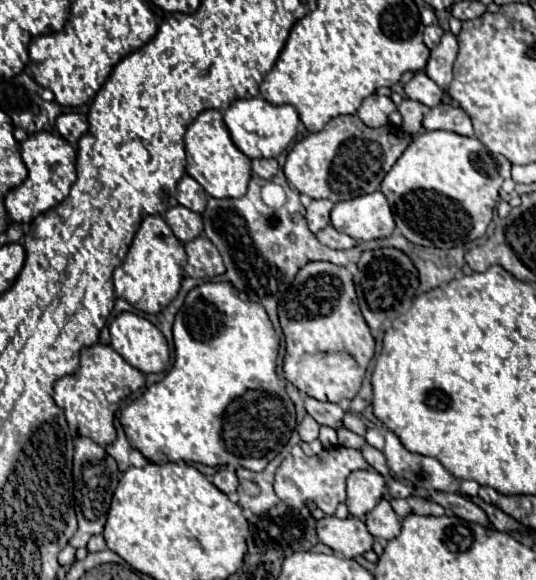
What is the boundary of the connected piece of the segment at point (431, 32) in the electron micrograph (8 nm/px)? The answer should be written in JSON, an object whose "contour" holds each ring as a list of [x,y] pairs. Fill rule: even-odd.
{"contour":[[[438,24],[426,26],[426,30],[424,30],[424,44],[426,44],[428,48],[434,48],[434,46],[438,46],[438,42],[440,42],[442,34],[444,34],[444,30],[442,30]]]}

